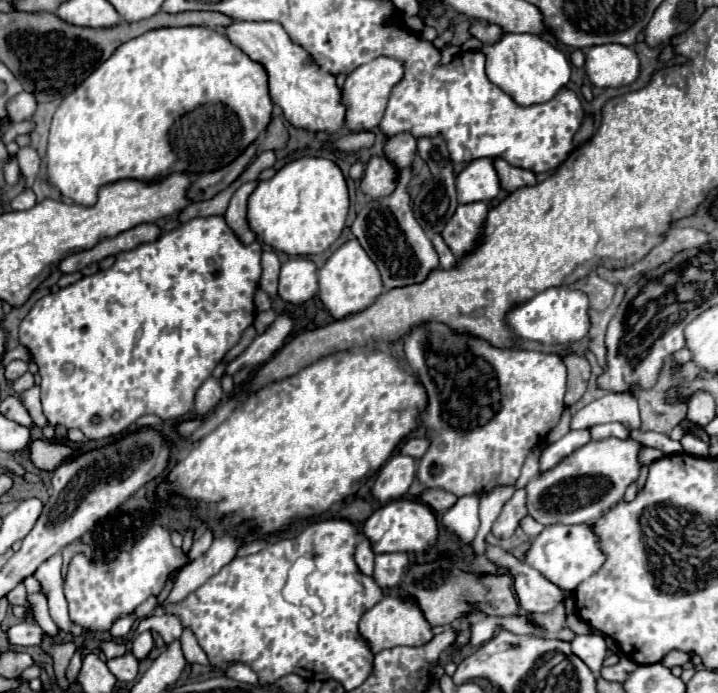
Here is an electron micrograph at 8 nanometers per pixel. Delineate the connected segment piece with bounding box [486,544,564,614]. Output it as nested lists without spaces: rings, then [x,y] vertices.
[[[486,544],[486,556],[494,564],[502,566],[504,570],[512,574],[514,592],[524,610],[534,612],[534,614],[546,614],[554,610],[558,604],[564,604],[564,592],[558,586],[554,586],[548,578],[542,578],[538,570],[520,562],[506,550]]]

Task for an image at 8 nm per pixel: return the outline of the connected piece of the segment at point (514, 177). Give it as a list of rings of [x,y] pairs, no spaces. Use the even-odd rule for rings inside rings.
[[[500,158],[494,160],[494,166],[496,166],[498,178],[500,178],[500,186],[506,192],[514,192],[514,190],[518,190],[522,186],[534,186],[536,184],[536,176],[530,170],[514,168],[514,166],[510,166],[508,162],[504,162]]]

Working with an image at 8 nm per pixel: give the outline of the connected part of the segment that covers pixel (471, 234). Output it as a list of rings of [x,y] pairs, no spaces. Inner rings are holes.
[[[484,202],[460,204],[458,210],[454,212],[454,218],[446,222],[442,230],[442,238],[456,256],[462,256],[476,246],[486,212],[488,212],[488,206]]]

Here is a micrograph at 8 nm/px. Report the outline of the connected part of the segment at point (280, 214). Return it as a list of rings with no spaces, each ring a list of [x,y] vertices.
[[[304,156],[284,164],[270,180],[264,180],[256,186],[256,190],[248,198],[248,224],[260,242],[266,242],[290,256],[310,256],[324,252],[340,236],[348,206],[350,198],[342,170],[332,160]]]

